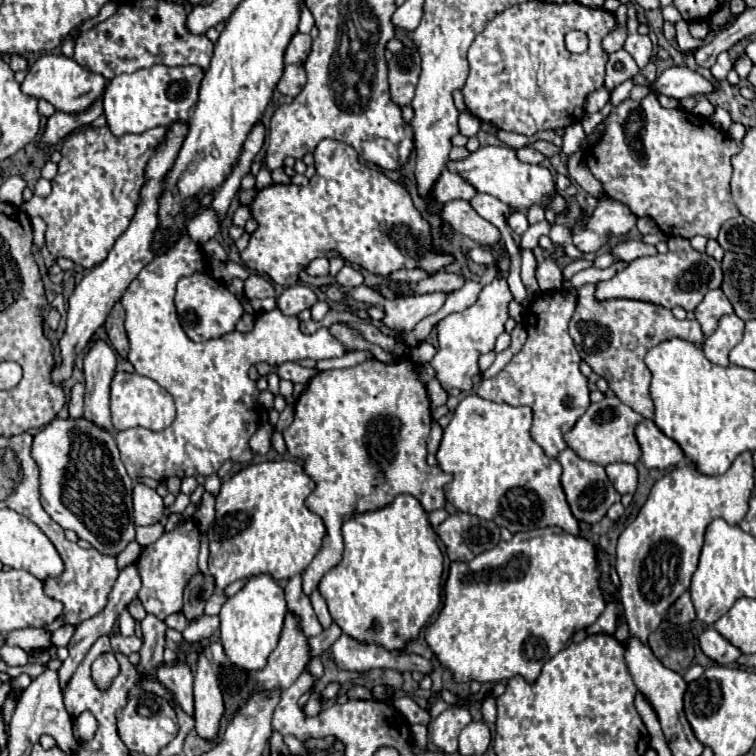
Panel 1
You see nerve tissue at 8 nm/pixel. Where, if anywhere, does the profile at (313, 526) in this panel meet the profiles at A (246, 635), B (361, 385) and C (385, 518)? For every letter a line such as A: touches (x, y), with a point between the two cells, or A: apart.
A: touches (265, 572)
B: touches (315, 514)
C: apart

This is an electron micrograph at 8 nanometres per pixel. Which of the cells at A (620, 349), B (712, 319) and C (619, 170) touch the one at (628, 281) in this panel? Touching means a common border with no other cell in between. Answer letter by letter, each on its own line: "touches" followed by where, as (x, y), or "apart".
A: touches (629, 298)
B: touches (703, 296)
C: touches (678, 236)

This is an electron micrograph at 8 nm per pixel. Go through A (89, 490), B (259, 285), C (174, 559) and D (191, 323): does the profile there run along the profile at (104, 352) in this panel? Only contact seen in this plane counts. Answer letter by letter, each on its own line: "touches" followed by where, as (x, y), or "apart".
A: touches (97, 424)
B: apart
C: apart
D: apart

